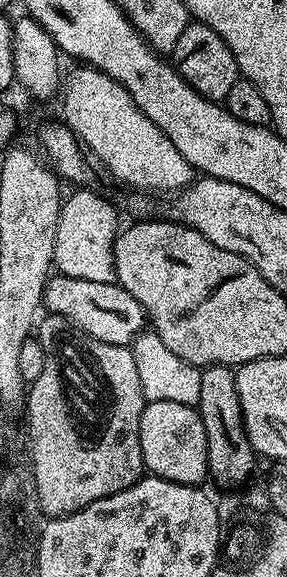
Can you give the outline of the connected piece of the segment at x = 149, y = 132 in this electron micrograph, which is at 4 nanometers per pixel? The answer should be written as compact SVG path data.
M85 65L75 68L67 79L65 76L60 96L62 111L66 114L64 122L73 129L83 148L106 166L112 178L119 179L126 187L135 187L138 193L178 193L189 187L196 175L194 168L180 155L180 149L176 149L144 113L140 113L130 94L104 71Z

